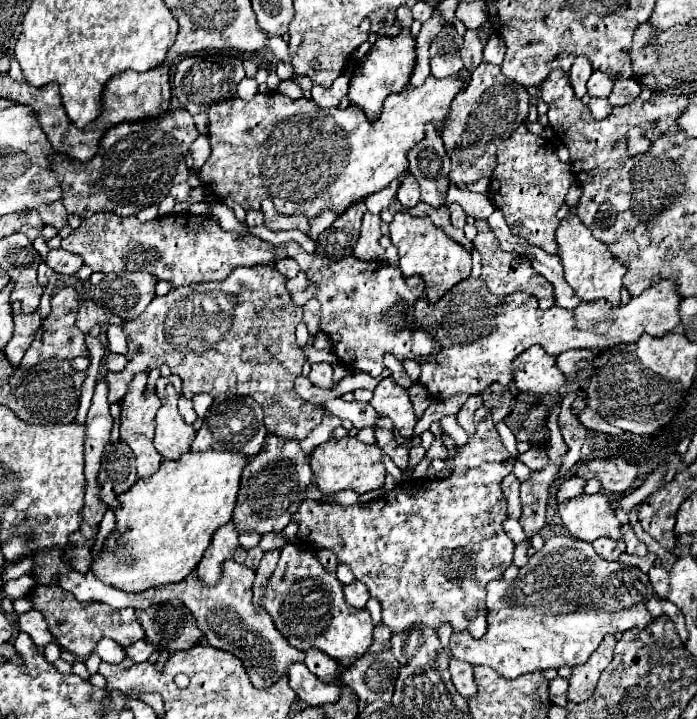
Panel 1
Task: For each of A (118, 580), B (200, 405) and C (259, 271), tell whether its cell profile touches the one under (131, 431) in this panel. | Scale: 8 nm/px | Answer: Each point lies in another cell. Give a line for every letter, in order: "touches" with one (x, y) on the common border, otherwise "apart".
A: touches (152, 474)
B: apart
C: touches (130, 383)

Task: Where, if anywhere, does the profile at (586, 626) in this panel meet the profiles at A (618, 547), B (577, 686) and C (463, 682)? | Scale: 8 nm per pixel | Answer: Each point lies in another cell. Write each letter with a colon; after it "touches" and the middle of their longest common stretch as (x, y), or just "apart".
A: touches (601, 556)
B: touches (594, 650)
C: touches (461, 659)

